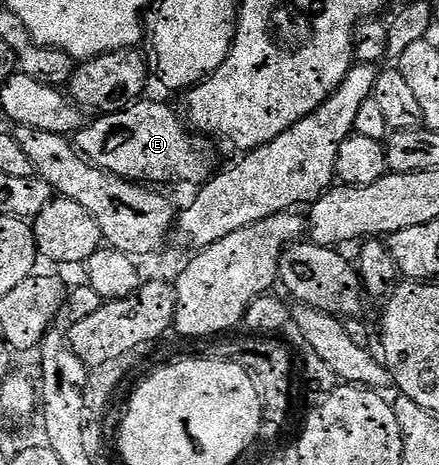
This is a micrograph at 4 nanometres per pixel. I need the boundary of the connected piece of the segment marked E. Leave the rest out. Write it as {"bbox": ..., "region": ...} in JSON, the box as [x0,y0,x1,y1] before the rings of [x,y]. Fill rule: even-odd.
{"bbox":[74,100,214,184],"region":[[[137,100],[115,114],[105,114],[97,117],[97,122],[81,126],[74,135],[77,151],[99,170],[141,184],[207,181],[214,168],[209,143],[190,134],[181,115],[166,103],[144,101]]]}

